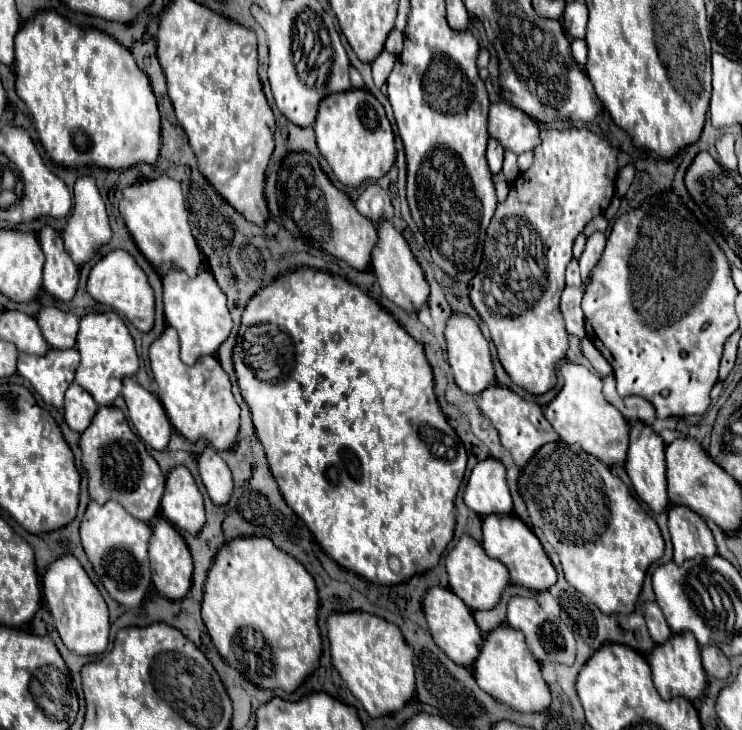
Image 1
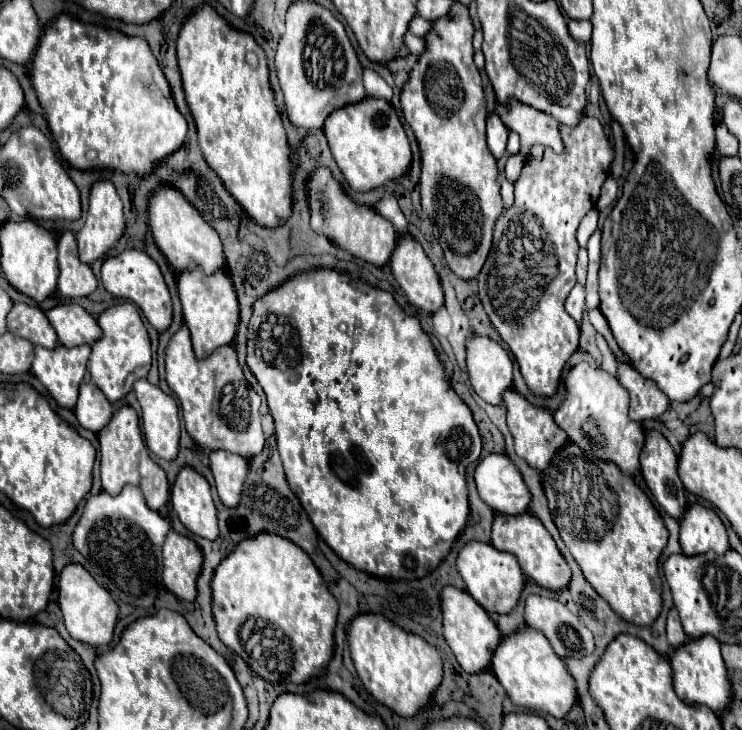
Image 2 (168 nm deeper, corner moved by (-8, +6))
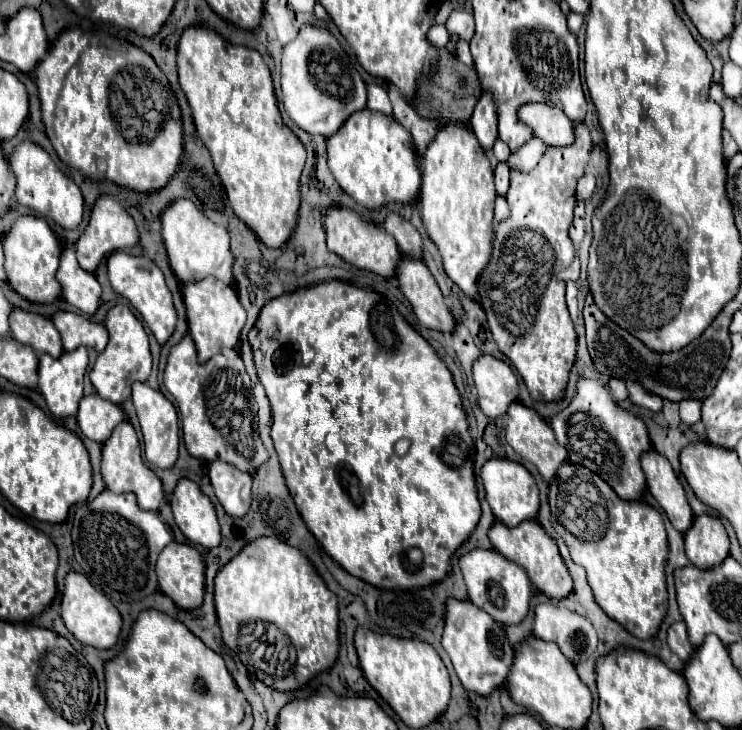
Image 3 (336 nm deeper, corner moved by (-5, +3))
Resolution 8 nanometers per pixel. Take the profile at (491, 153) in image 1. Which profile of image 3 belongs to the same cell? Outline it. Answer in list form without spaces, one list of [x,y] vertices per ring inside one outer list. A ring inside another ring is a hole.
[[[482,91],[478,97],[470,117],[470,127],[482,149],[492,149],[494,141],[498,139],[498,115],[490,91]]]

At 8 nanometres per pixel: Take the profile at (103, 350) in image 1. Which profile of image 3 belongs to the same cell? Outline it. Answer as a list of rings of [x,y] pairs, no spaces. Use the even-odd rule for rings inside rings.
[[[114,305],[106,315],[104,325],[110,333],[110,343],[104,349],[104,353],[98,355],[98,359],[90,371],[90,381],[100,397],[104,397],[116,405],[122,405],[122,395],[124,395],[124,401],[130,399],[132,383],[146,381],[150,375],[152,355],[150,355],[150,347],[148,347],[148,335],[144,331],[142,323],[136,319],[136,315],[126,305]]]

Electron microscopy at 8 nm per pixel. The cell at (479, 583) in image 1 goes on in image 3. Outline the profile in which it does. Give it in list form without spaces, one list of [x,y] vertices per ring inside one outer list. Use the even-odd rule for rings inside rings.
[[[474,549],[460,557],[460,569],[468,587],[468,599],[486,611],[494,621],[502,625],[516,625],[526,617],[530,609],[532,583],[520,565],[508,561],[498,551]]]

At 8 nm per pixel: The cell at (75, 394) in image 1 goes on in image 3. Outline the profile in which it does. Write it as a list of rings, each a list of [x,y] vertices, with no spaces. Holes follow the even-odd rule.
[[[92,393],[88,397],[82,397],[76,419],[88,439],[104,443],[110,437],[112,429],[124,421],[124,411],[118,405],[100,399],[98,393]]]

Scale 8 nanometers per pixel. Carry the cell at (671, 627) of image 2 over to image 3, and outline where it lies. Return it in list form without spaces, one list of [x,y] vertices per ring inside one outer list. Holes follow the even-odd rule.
[[[678,621],[678,623],[674,623],[674,625],[668,629],[668,645],[670,645],[670,649],[680,657],[682,663],[686,663],[686,661],[692,657],[694,647],[692,647],[692,643],[688,641],[688,631],[686,631],[684,621]]]

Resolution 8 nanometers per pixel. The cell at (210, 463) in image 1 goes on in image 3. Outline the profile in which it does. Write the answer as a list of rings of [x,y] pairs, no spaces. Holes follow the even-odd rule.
[[[216,459],[210,463],[210,481],[224,511],[230,517],[244,517],[252,501],[252,477]]]

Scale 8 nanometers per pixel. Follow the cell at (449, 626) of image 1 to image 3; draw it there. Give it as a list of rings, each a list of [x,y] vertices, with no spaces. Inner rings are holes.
[[[448,599],[442,647],[446,649],[464,689],[474,691],[482,697],[488,697],[494,689],[506,683],[506,677],[514,663],[514,649],[504,633],[504,627],[492,621],[490,615],[486,615],[470,601]]]

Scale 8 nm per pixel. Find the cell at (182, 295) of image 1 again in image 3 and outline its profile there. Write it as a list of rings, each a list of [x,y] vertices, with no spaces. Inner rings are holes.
[[[206,277],[200,283],[188,283],[184,287],[184,303],[188,315],[188,329],[196,343],[198,361],[204,363],[224,347],[236,347],[240,341],[240,331],[246,323],[246,311],[242,309],[236,289],[224,285],[216,277]]]

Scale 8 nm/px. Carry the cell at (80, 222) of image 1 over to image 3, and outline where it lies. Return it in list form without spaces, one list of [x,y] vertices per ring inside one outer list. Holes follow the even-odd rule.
[[[102,195],[90,215],[90,221],[86,225],[86,231],[82,233],[82,237],[76,241],[76,253],[78,253],[78,263],[84,271],[94,273],[100,265],[100,261],[110,255],[112,251],[118,249],[130,249],[138,243],[138,229],[134,219],[128,215],[128,211],[110,195]]]

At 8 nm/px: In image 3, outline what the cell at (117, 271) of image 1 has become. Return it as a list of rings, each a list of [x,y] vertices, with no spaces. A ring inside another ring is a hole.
[[[116,251],[108,257],[108,279],[114,291],[126,297],[134,305],[134,309],[142,315],[142,319],[146,321],[158,343],[164,345],[172,335],[172,331],[176,329],[176,309],[172,303],[172,295],[164,283],[164,275],[156,267],[156,263],[148,261],[146,257],[136,257],[124,251]]]

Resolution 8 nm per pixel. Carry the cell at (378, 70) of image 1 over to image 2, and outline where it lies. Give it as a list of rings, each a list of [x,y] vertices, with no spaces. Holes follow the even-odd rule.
[[[407,32],[405,35],[405,48],[409,56],[419,56],[425,50],[425,35],[413,35]]]

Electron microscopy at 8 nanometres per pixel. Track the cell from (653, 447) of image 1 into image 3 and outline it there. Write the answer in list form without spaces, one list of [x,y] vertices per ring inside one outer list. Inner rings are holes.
[[[650,449],[648,453],[642,455],[642,469],[646,473],[650,493],[660,503],[660,507],[666,511],[670,523],[680,533],[688,531],[692,527],[694,513],[688,505],[686,491],[682,483],[678,481],[668,459],[664,459],[660,453]]]

